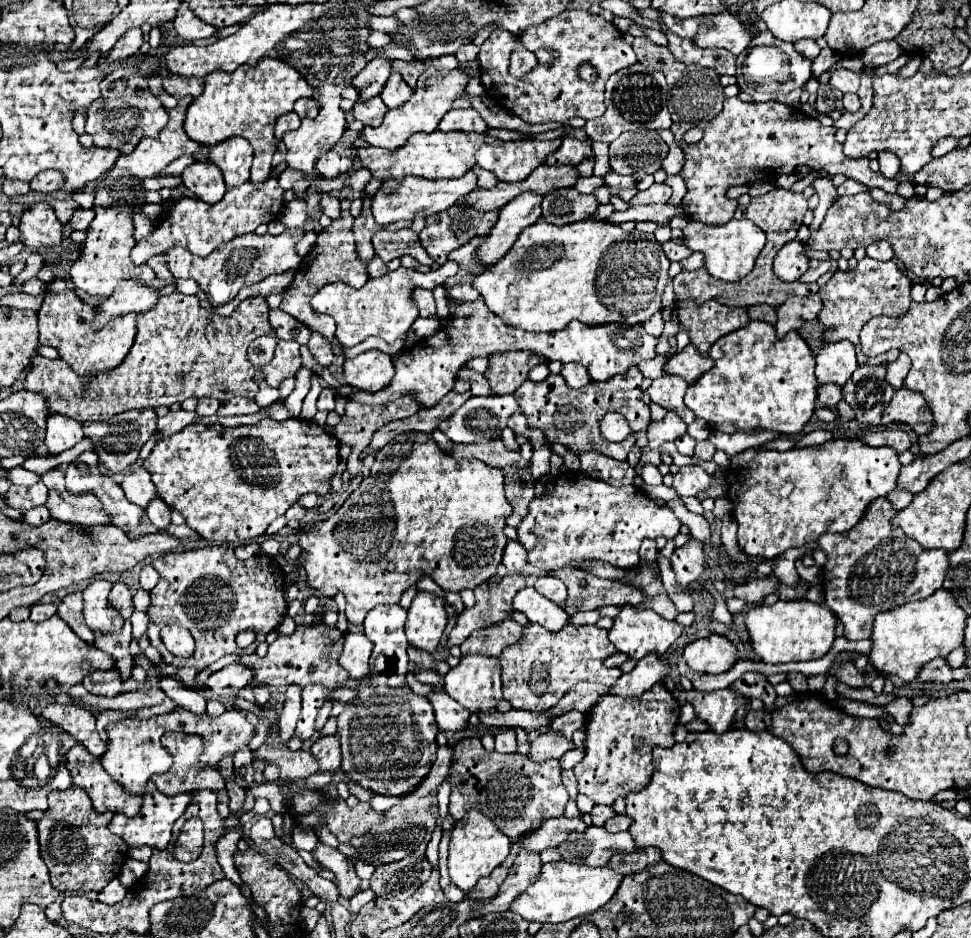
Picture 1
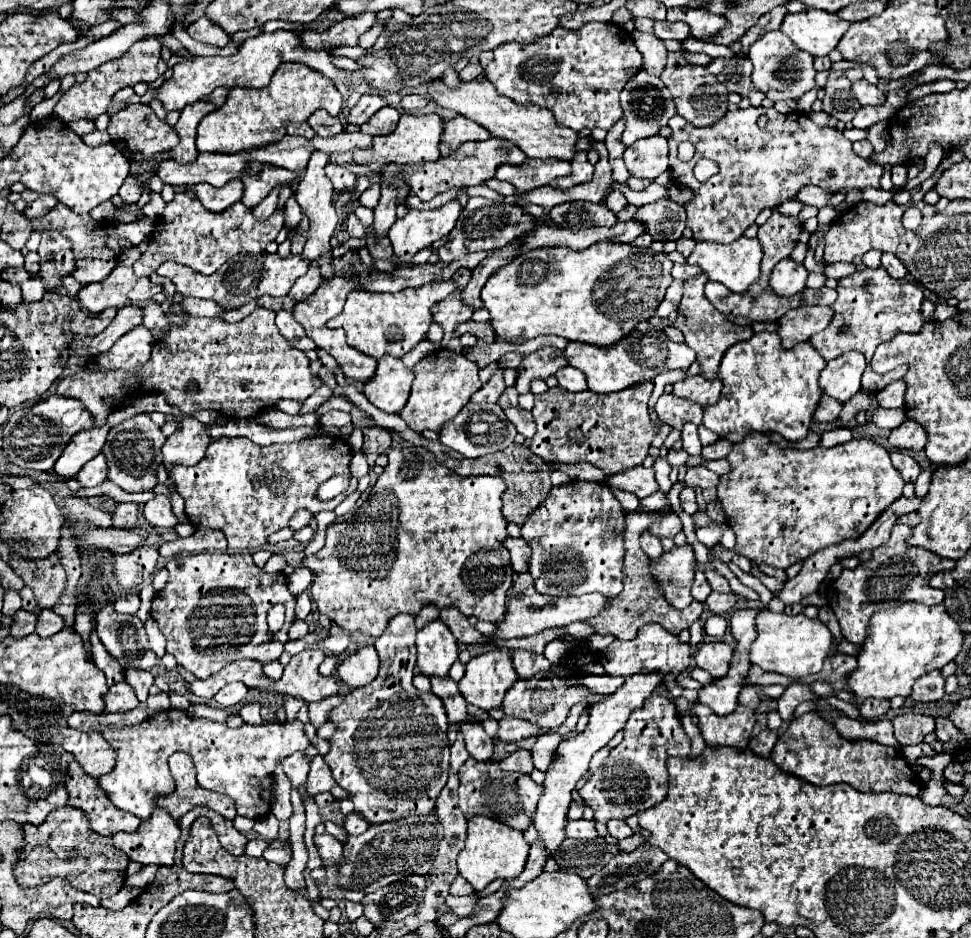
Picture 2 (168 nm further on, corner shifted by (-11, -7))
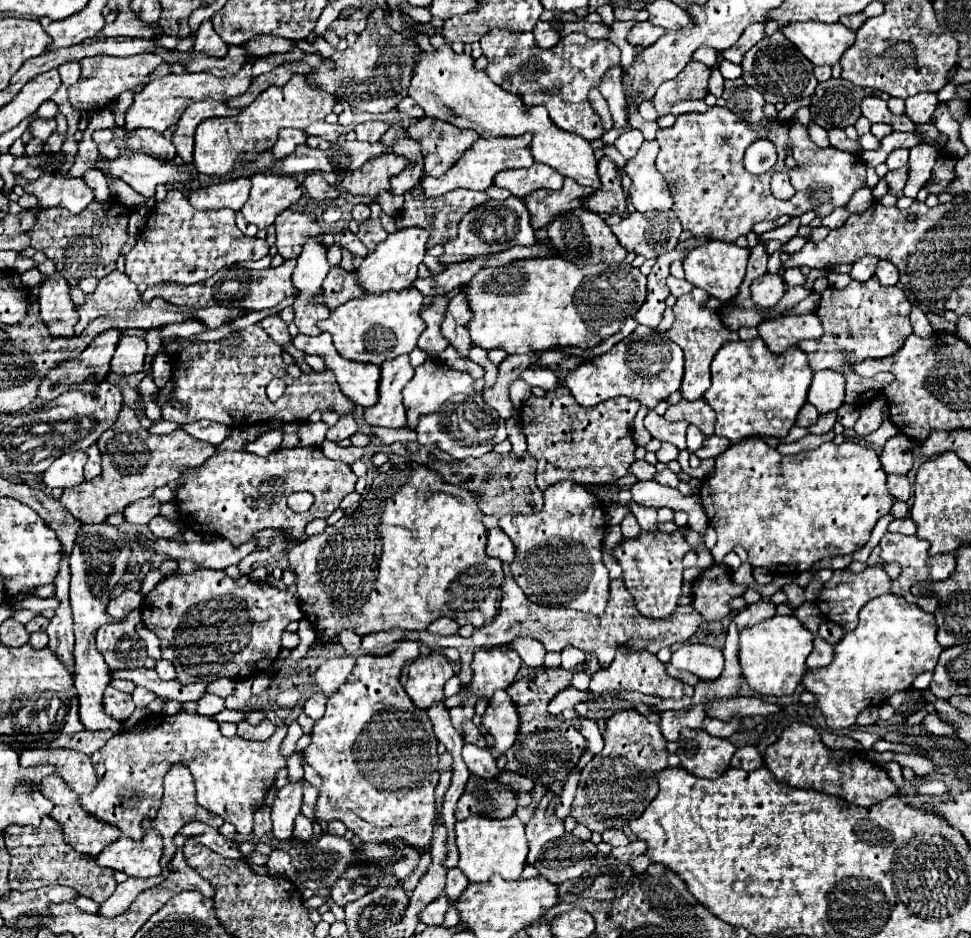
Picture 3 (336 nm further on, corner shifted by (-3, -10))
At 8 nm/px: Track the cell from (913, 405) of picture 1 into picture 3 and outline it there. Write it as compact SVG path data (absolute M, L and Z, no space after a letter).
M895 435L887 441L881 453L881 465L883 471L889 475L907 475L913 467L913 455L911 455L911 443L905 435Z

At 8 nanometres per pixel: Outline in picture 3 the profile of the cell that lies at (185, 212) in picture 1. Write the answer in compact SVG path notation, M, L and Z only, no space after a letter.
M171 187L167 197L151 209L143 233L137 237L135 247L125 255L125 273L133 283L145 283L147 287L159 283L195 285L209 279L219 269L233 267L237 261L259 261L267 253L269 247L265 239L245 237L237 229L233 209L195 209L179 189Z

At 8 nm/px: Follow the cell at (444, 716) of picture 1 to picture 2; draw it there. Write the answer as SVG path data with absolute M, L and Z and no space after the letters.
M459 722L457 726L469 754L475 760L489 760L493 756L493 740L485 734L481 722Z

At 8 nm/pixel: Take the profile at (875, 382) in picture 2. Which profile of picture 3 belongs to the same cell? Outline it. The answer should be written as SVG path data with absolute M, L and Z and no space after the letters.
M875 275L865 283L851 281L845 289L827 287L821 293L819 309L815 311L815 315L823 323L823 335L815 341L803 339L801 343L797 343L797 347L801 347L807 353L809 365L813 371L833 369L833 371L843 373L845 385L847 385L845 403L863 407L871 403L887 383L893 381L893 375L879 373L875 375L875 379L859 379L859 375L855 375L845 365L845 353L855 353L857 359L865 359L865 357L883 359L883 357L893 355L897 349L903 347L909 333L913 333L911 323L909 323L909 311L911 311L911 303L905 291L899 289L897 285L883 287Z

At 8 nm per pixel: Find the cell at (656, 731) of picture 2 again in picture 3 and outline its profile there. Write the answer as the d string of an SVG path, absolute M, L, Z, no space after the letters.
M633 709L619 711L607 719L603 741L603 751L581 771L577 795L571 805L571 817L599 833L605 829L623 829L629 821L637 819L659 791L655 773L667 767L665 737L655 723L649 723Z

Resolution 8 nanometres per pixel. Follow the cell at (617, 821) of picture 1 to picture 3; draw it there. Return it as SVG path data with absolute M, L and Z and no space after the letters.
M635 841L635 843L629 843L629 845L625 845L625 847L615 847L611 855L613 855L615 859L619 859L621 863L627 863L627 861L643 855L645 849L647 849L647 845L645 845L643 841Z

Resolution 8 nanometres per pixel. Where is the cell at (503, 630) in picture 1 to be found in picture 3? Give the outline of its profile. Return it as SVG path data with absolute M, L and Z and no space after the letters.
M543 669L537 671L533 679L519 679L513 683L513 687L507 689L511 701L517 707L519 713L519 735L517 741L509 751L497 757L497 767L501 771L513 771L523 773L527 777L533 777L535 783L541 783L543 787L549 787L553 783L563 783L563 777L579 763L581 755L587 749L585 737L577 731L573 737L559 737L563 735L563 725L547 713L549 701L565 687L571 685L573 673L565 669Z

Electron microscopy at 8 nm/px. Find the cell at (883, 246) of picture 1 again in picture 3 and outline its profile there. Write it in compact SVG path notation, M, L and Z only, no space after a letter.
M879 261L875 275L881 281L881 285L897 285L899 283L899 269L891 261Z

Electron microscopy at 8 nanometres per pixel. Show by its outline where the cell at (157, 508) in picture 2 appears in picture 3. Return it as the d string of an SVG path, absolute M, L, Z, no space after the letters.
M157 515L151 523L149 523L149 529L155 537L159 539L173 539L177 535L177 521L169 521L165 519L163 515Z

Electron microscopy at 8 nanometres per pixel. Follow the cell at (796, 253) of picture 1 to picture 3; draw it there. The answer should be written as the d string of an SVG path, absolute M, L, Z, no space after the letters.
M765 273L751 283L751 299L761 309L775 307L783 295L785 295L785 283L781 275Z

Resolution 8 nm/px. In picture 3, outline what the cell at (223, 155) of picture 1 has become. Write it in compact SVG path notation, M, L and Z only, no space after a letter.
M255 173L251 183L251 195L241 211L245 219L259 229L267 229L281 211L295 205L303 195L301 183L297 183L293 177Z

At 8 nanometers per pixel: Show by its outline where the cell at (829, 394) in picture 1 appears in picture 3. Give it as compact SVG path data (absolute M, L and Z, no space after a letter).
M805 403L803 409L801 409L799 415L797 415L797 425L799 425L799 427L809 427L809 425L813 425L817 419L819 419L819 411L817 411L813 405Z

